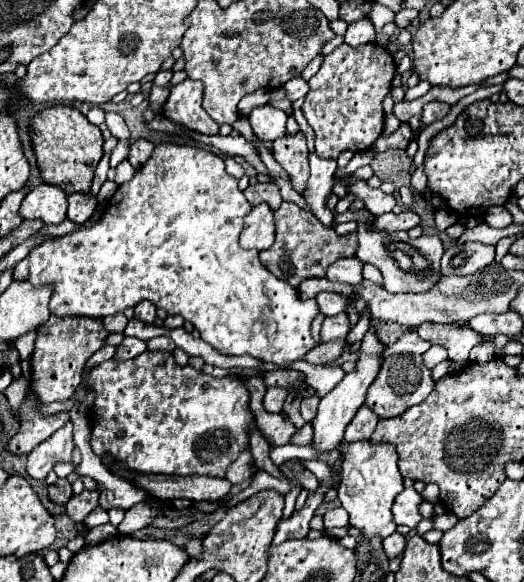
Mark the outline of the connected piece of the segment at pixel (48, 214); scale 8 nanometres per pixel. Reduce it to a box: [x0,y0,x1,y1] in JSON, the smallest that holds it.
[21,184,67,224]

